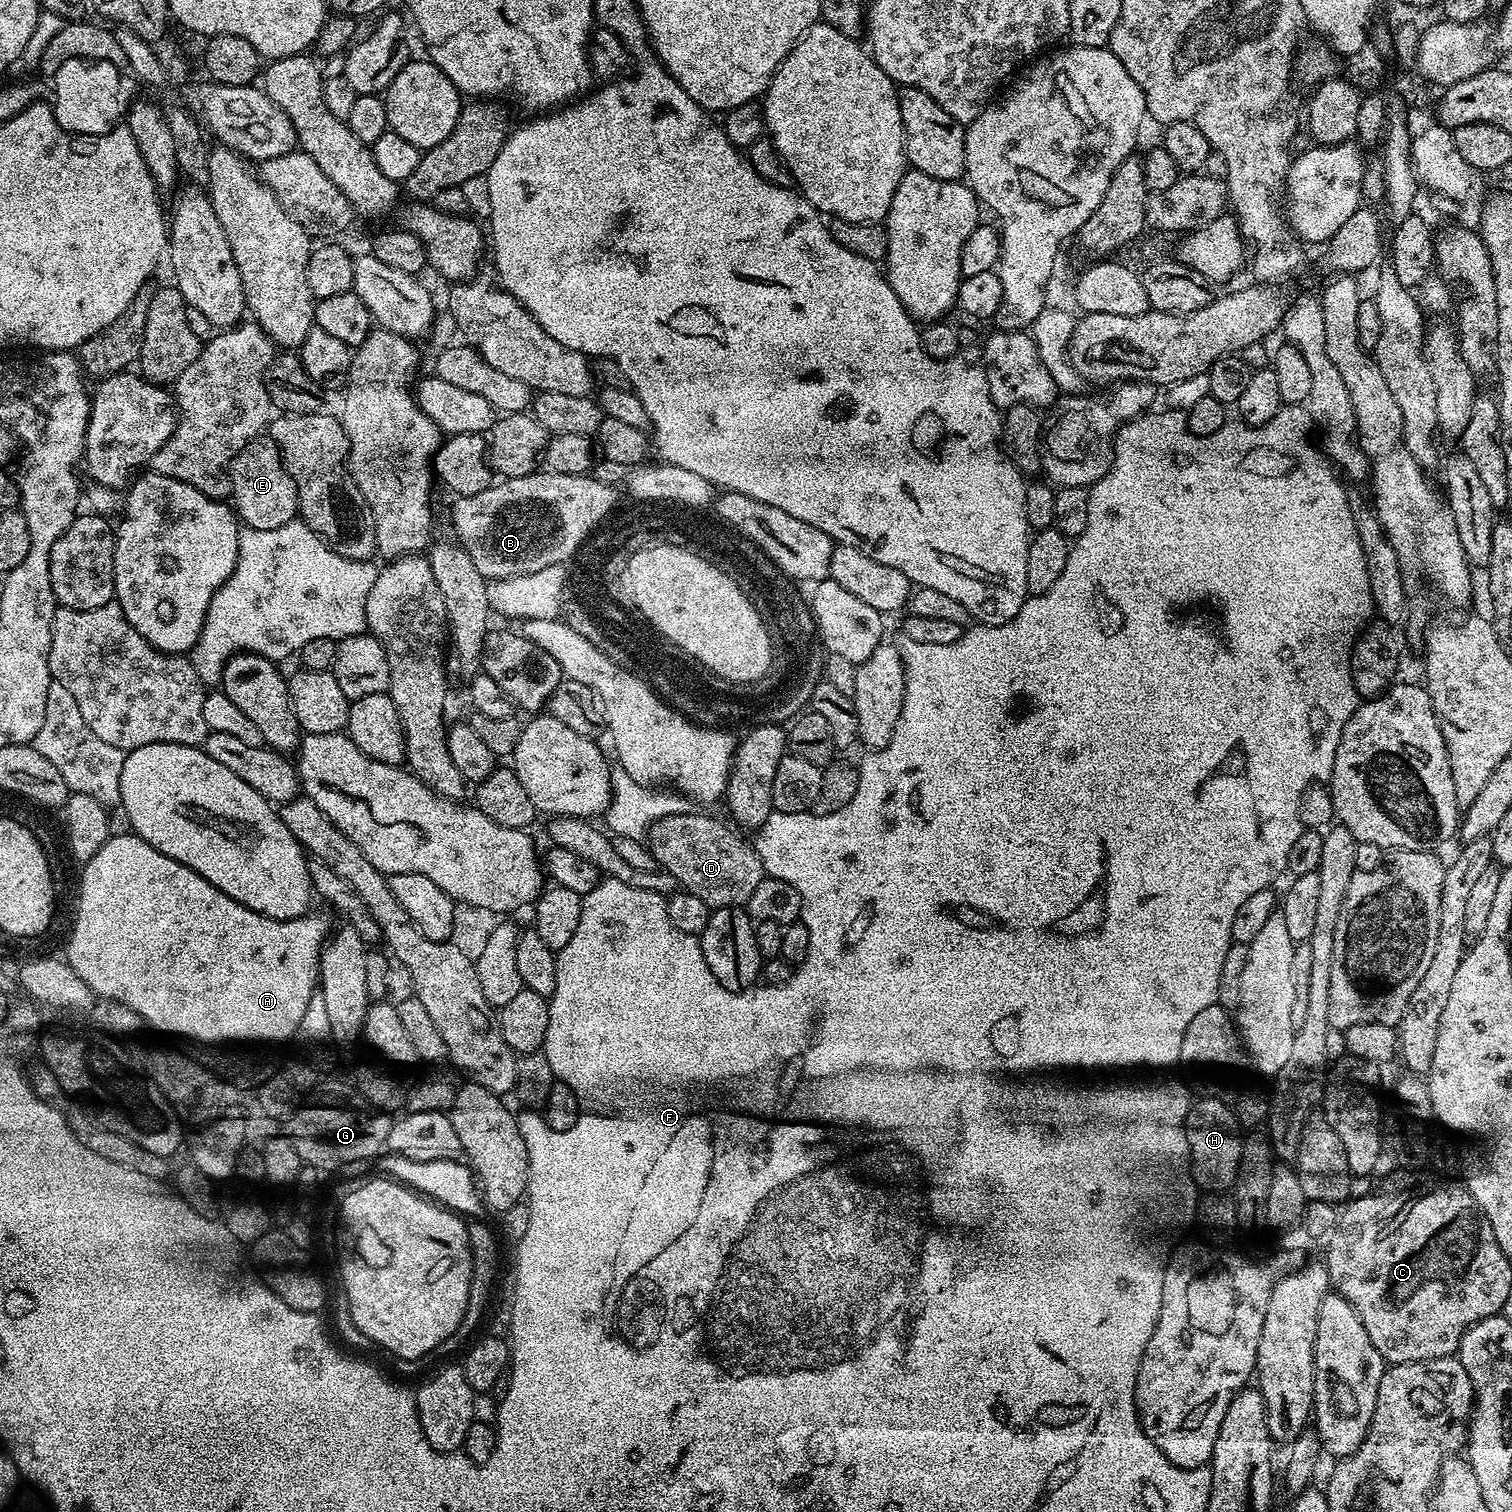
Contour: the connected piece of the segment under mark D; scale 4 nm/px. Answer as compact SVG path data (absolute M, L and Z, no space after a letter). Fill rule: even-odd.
M689 810L657 820L650 829L650 847L657 865L675 876L683 891L694 894L694 898L702 898L709 910L747 905L750 894L754 894L758 882L766 875L759 851L752 849L739 836L739 831L725 824Z

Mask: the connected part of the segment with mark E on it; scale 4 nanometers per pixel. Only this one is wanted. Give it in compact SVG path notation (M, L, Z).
M249 440L248 445L232 459L230 500L234 505L235 515L254 530L276 530L278 526L286 526L286 522L297 519L300 506L298 490L273 440Z

